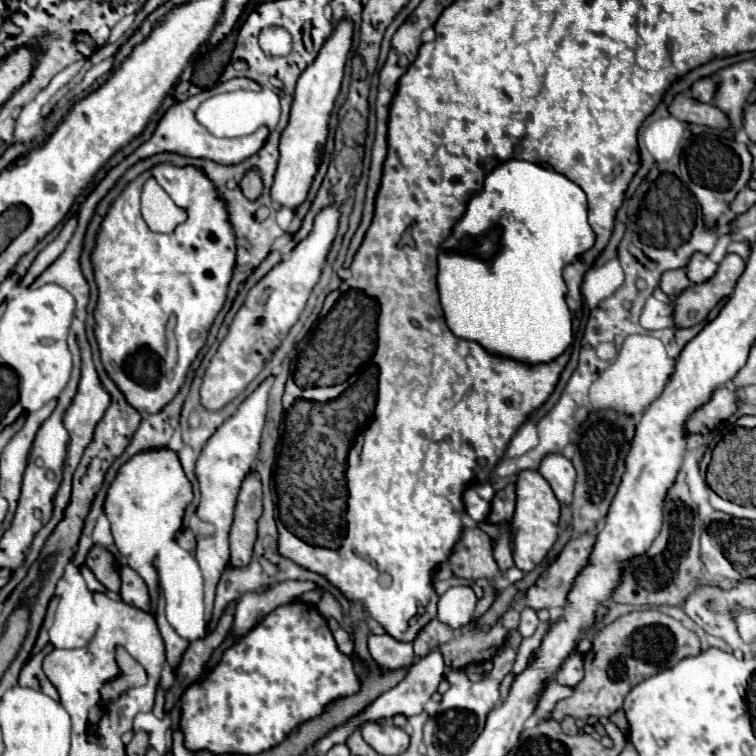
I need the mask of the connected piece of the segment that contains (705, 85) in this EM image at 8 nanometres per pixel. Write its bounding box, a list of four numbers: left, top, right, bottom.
[692,78,716,104]

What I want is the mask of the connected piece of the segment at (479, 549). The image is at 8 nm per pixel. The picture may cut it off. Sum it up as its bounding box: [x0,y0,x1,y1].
[448,528,500,580]

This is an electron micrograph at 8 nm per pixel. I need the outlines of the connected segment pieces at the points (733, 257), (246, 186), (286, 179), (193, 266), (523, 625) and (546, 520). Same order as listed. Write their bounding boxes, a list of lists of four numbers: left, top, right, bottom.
[[672,254,744,328],[240,168,262,200],[272,20,352,212],[90,164,236,414],[518,608,540,638],[512,470,560,572]]

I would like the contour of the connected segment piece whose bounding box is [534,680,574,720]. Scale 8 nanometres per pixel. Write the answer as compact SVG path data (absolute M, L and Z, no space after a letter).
M548 680L546 688L542 690L540 698L538 698L538 704L536 704L536 712L538 716L542 716L542 720L548 720L556 708L556 704L568 696L572 696L572 688L570 686L562 686L558 684L556 680Z

